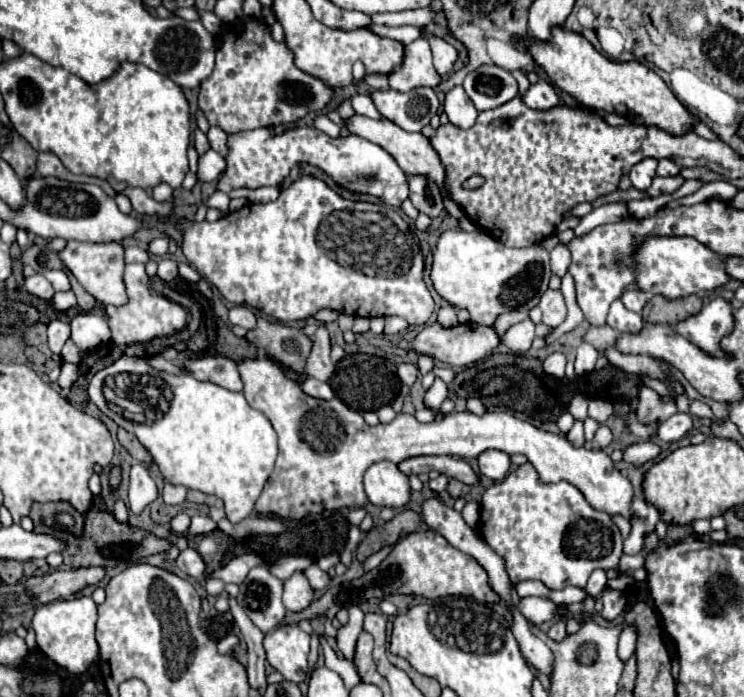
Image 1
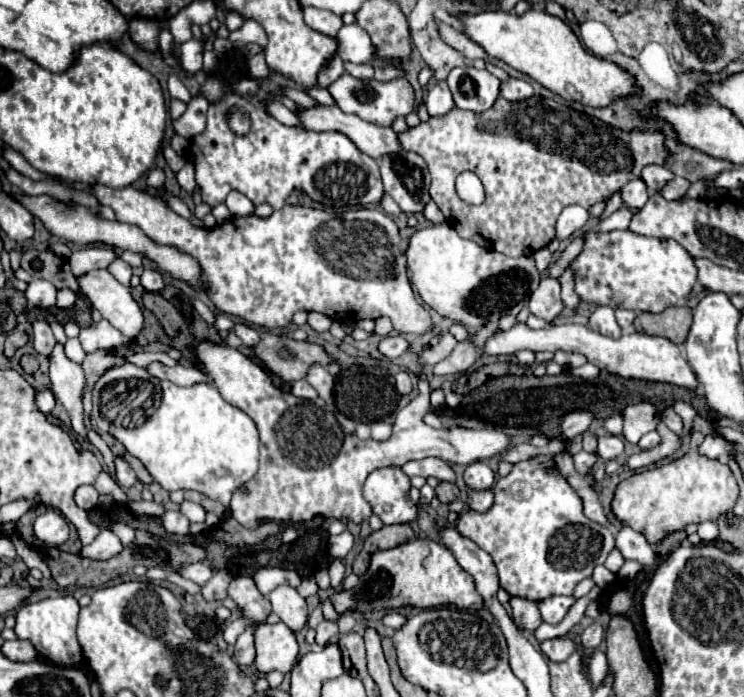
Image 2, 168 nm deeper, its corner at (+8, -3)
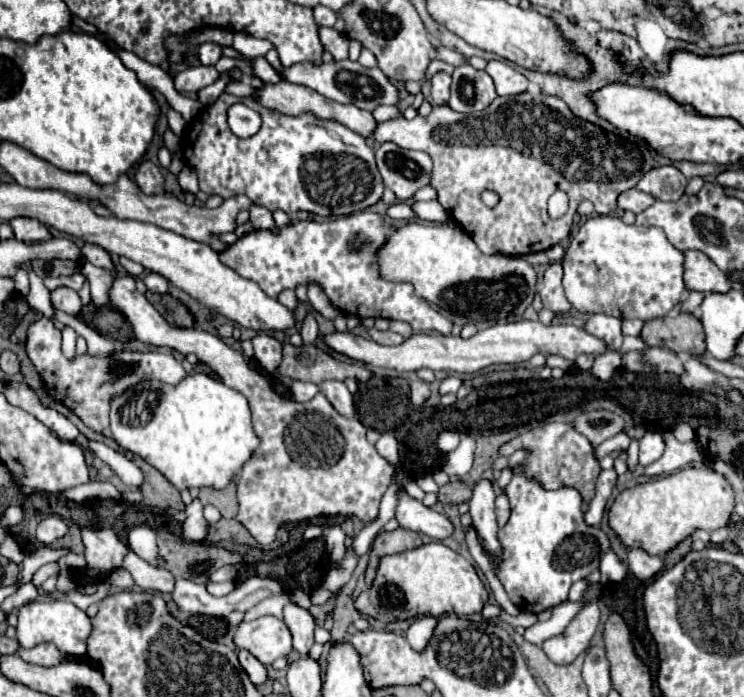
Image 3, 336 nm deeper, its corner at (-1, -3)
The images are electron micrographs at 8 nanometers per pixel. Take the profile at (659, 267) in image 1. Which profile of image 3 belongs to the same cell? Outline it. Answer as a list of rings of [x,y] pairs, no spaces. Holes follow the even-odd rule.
[[[590,216],[572,238],[564,256],[564,288],[570,304],[584,314],[612,314],[620,318],[652,320],[672,312],[682,296],[686,296],[684,284],[684,252],[674,248],[660,228],[628,226],[618,216]]]

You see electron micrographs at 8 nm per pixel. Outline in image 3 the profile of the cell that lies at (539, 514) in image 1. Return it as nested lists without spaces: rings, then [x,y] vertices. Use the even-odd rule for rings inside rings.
[[[524,466],[514,468],[514,478],[504,488],[504,494],[510,500],[510,520],[504,528],[498,530],[498,540],[502,552],[494,566],[496,576],[504,584],[510,600],[514,602],[528,602],[528,612],[542,612],[546,608],[554,608],[568,600],[570,586],[580,580],[588,578],[600,566],[600,558],[610,552],[610,538],[598,526],[588,526],[584,522],[584,498],[572,486],[560,486],[556,490],[544,488],[542,482],[524,474]]]

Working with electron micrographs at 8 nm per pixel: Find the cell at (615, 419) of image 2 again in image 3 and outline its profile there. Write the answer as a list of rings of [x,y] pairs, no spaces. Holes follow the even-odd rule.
[[[620,432],[618,436],[614,436],[614,438],[606,440],[604,444],[600,444],[600,446],[594,450],[594,454],[596,454],[596,458],[604,458],[606,454],[612,454],[612,452],[620,452],[620,450],[626,450],[630,442],[630,436],[628,436],[626,432]]]

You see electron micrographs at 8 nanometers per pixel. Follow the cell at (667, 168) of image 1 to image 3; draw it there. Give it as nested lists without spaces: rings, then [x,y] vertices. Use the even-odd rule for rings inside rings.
[[[656,166],[642,176],[636,188],[652,194],[658,200],[678,200],[684,194],[686,178],[674,166]]]

